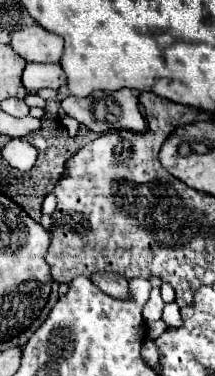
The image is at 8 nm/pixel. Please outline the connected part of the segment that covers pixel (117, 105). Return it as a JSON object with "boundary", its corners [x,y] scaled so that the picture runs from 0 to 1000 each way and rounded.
{"boundary":[[[553,237],[526,247],[442,247],[442,258],[312,258],[284,269],[284,290],[302,306],[358,316],[377,332],[414,338],[442,354],[498,354],[498,348],[553,348],[553,343],[600,343],[619,354],[665,354],[684,343],[674,316],[647,295],[647,269],[637,269],[637,247],[619,237]]]}

